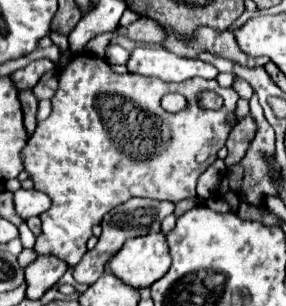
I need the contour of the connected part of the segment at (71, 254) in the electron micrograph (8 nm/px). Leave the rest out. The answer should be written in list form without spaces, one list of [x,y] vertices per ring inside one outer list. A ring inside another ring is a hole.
[[[72,56],[58,76],[58,90],[52,98],[52,114],[36,126],[22,152],[24,170],[34,182],[34,188],[48,194],[52,200],[52,206],[40,214],[42,232],[36,238],[34,250],[38,254],[54,254],[68,262],[68,266],[76,266],[86,252],[90,228],[100,224],[102,216],[110,212],[110,208],[126,202],[130,196],[170,202],[196,196],[198,176],[214,164],[218,150],[228,140],[230,126],[224,116],[236,108],[236,100],[236,90],[222,88],[216,80],[195,77],[180,84],[168,84],[138,74],[116,74],[108,62],[98,56]],[[206,90],[224,98],[224,108],[220,112],[206,110],[198,104],[198,96]],[[168,92],[186,96],[188,108],[178,114],[164,112],[160,100]],[[104,94],[122,96],[136,108],[146,110],[152,118],[158,118],[168,128],[168,142],[158,142],[154,152],[140,160],[134,160],[130,154],[120,150],[102,126],[102,118],[96,110],[96,100]]]

